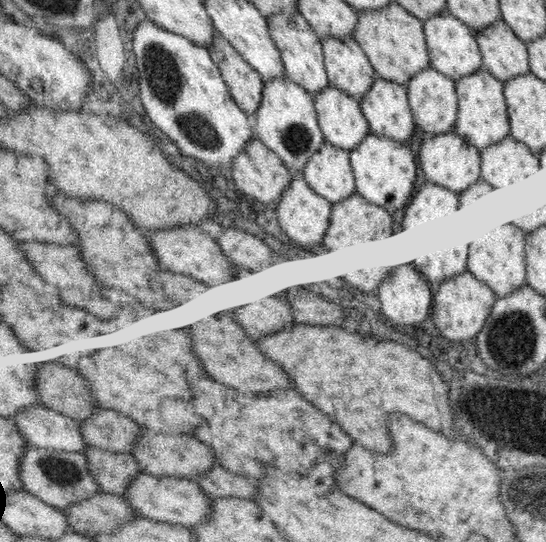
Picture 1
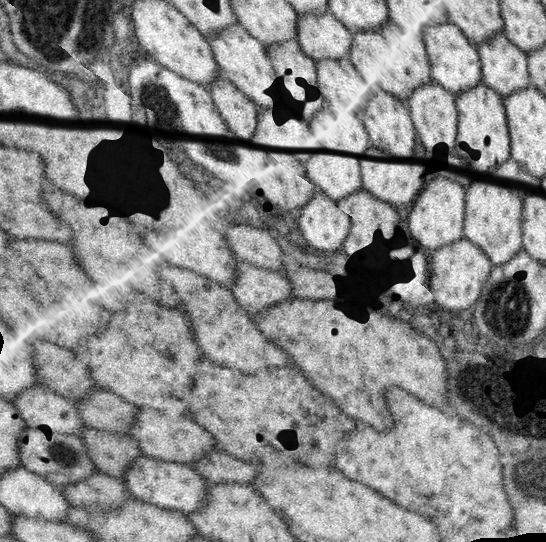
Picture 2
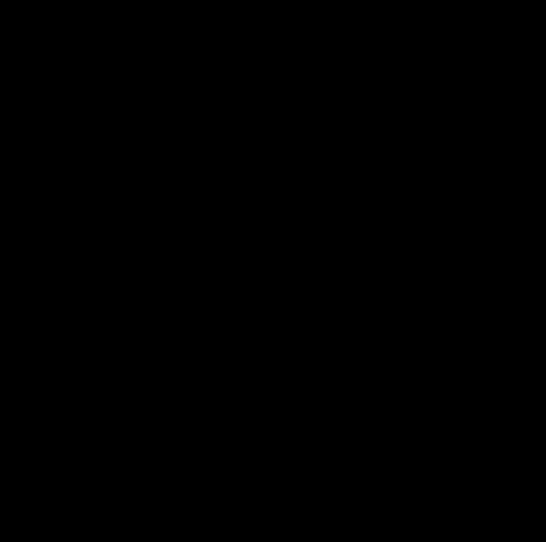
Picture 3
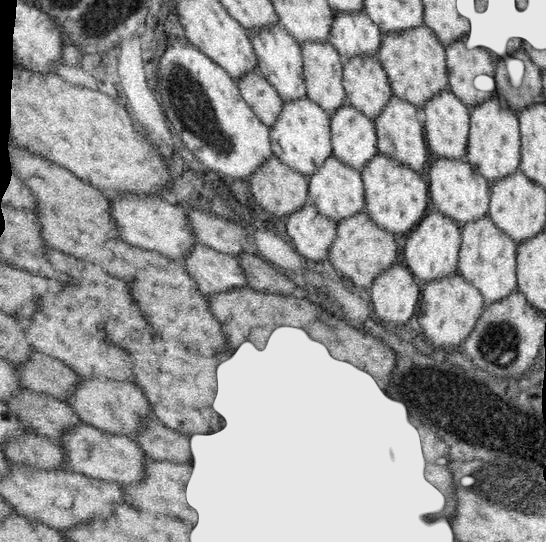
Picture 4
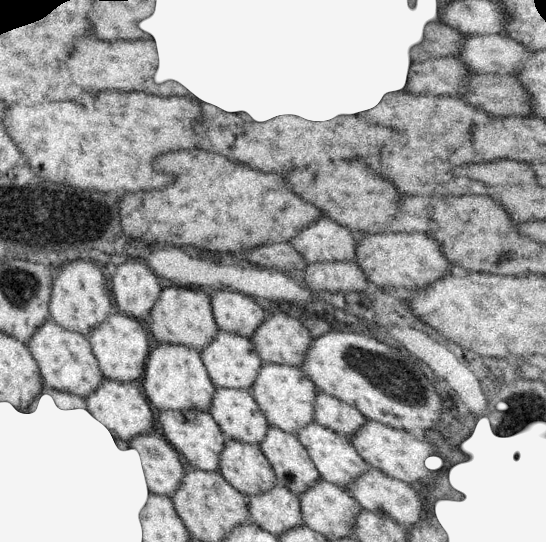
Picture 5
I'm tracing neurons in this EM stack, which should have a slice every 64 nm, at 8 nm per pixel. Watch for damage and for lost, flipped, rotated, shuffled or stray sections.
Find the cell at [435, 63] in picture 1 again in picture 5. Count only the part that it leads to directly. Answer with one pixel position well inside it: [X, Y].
[155, 523]

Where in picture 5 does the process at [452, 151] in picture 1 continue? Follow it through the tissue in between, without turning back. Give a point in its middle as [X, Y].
[116, 409]

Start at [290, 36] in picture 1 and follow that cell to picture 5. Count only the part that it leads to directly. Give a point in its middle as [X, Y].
[292, 469]

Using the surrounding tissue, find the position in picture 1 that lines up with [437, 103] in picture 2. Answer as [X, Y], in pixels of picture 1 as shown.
[439, 93]

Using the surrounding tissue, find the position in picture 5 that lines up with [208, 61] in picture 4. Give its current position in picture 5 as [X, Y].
[405, 429]

